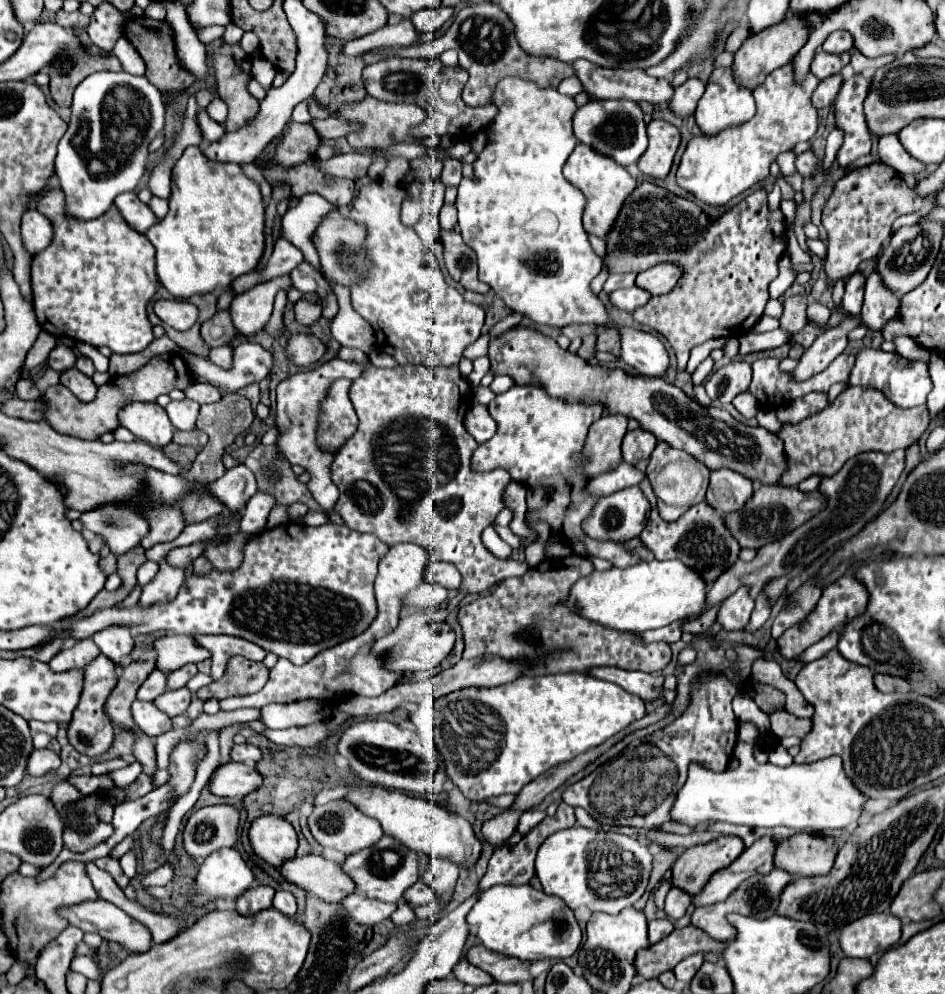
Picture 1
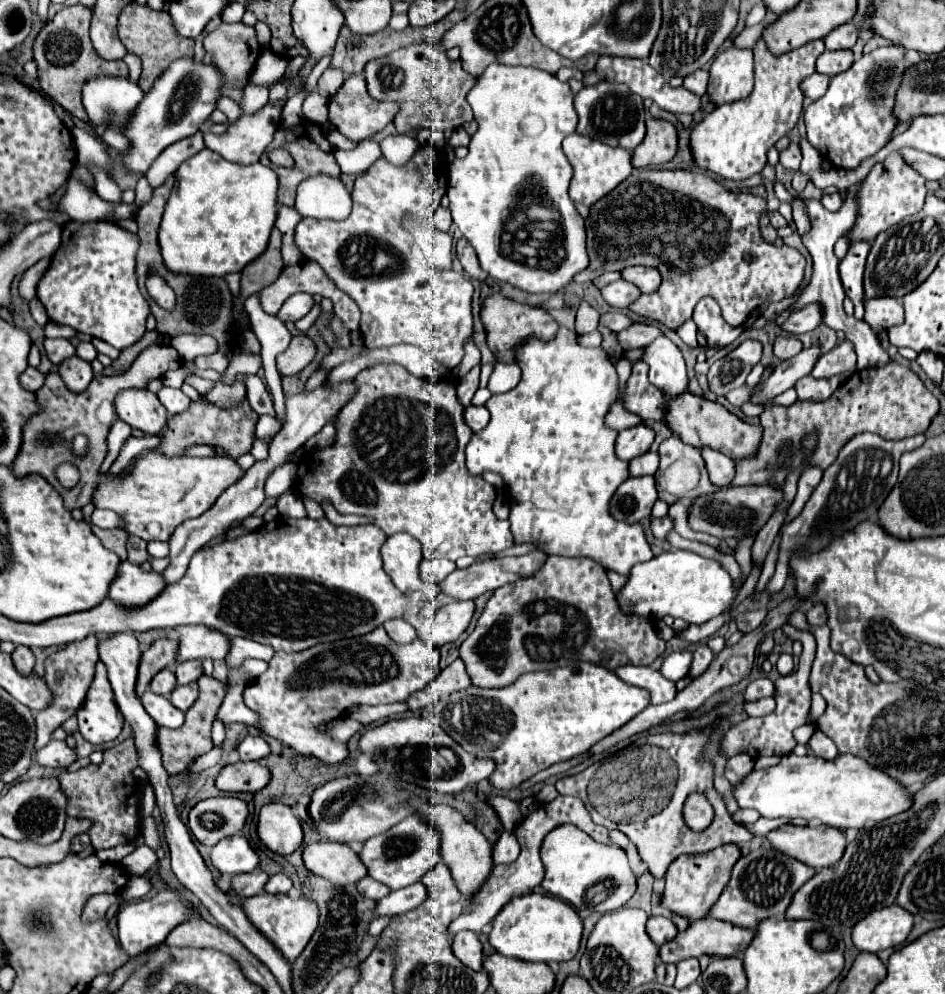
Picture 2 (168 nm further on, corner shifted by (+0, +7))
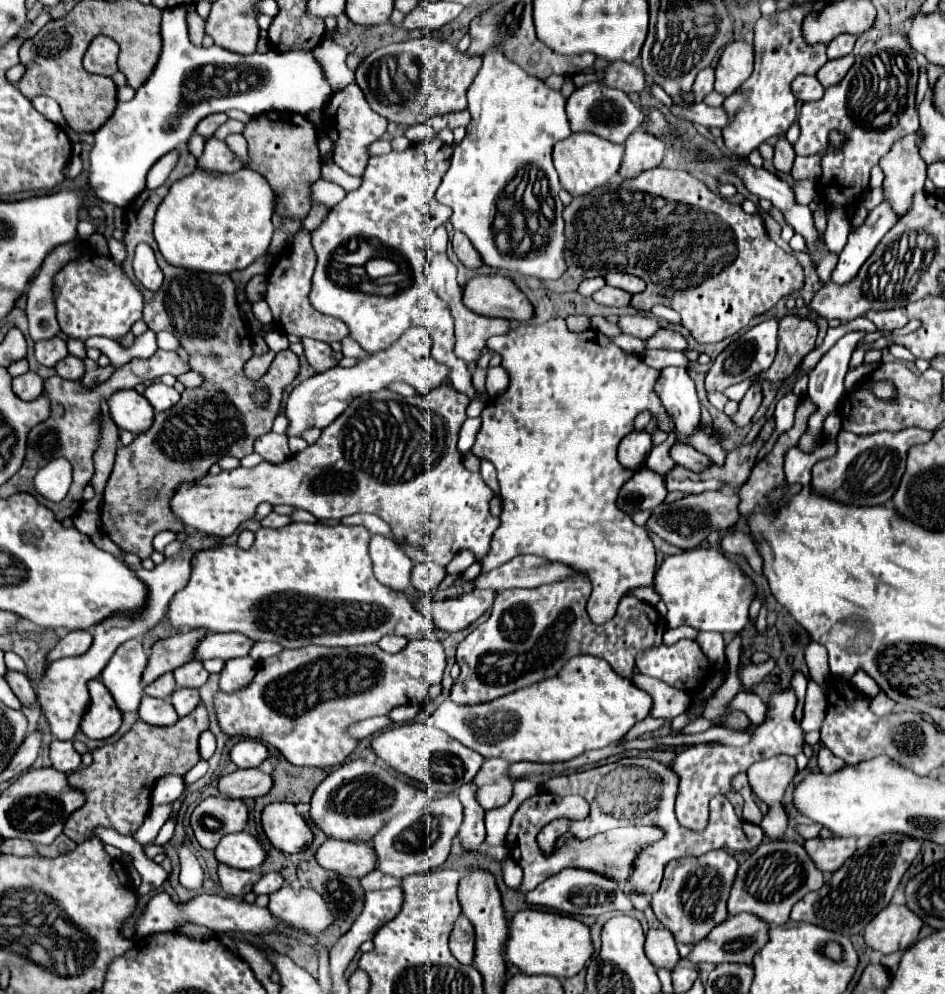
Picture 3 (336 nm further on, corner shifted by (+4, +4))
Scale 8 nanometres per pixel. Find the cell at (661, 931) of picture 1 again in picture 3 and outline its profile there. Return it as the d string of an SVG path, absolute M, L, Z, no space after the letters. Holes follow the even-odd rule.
M666 928L648 930L644 950L646 950L648 960L656 968L672 970L680 960L680 954L678 954L678 948L676 948L676 940L674 940L672 932L666 930Z

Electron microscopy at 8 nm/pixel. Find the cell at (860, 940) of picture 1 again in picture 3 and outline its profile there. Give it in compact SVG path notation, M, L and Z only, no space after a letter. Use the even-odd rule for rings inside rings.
M888 904L864 928L864 942L872 950L892 954L896 950L906 950L916 940L920 928L920 918L916 918L906 906Z

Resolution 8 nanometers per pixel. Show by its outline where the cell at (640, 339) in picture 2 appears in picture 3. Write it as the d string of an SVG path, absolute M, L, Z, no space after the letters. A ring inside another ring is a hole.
M658 330L654 336L644 340L646 348L670 348L670 350L686 350L686 338L676 330Z

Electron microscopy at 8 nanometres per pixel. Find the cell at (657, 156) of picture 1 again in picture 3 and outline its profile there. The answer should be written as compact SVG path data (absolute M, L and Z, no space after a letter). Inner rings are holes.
M638 128L628 140L626 140L626 154L620 168L620 174L626 178L632 178L640 174L642 170L650 170L660 166L666 152L664 140L646 134L642 128Z

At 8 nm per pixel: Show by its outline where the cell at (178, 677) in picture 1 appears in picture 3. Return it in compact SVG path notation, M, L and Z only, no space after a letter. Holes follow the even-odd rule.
M190 660L188 664L174 670L174 678L178 688L200 688L208 680L208 672L200 660Z

